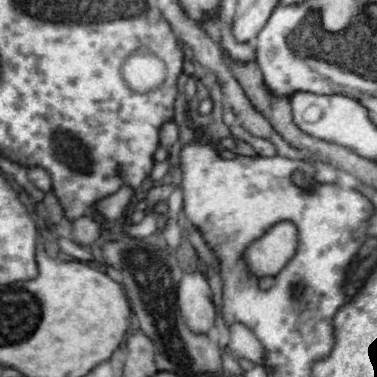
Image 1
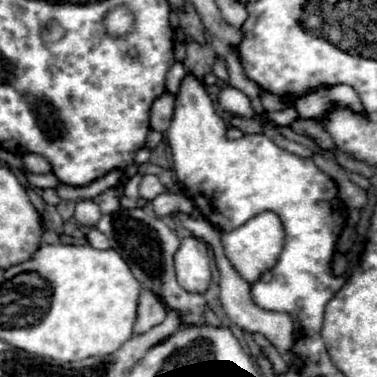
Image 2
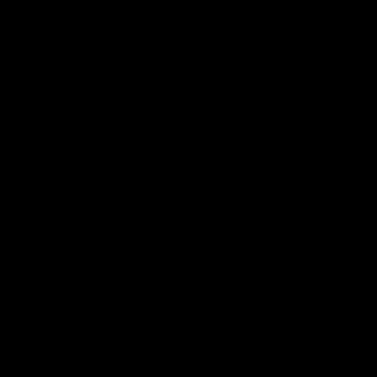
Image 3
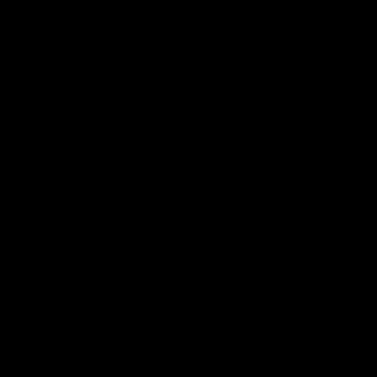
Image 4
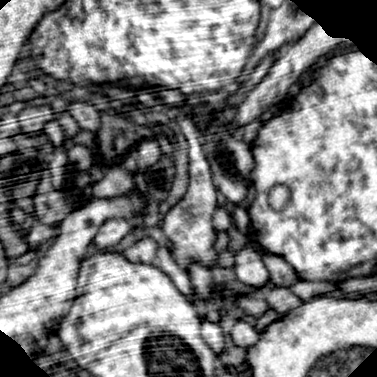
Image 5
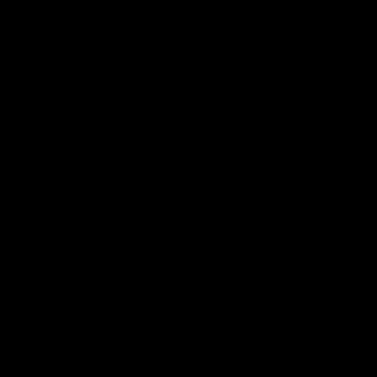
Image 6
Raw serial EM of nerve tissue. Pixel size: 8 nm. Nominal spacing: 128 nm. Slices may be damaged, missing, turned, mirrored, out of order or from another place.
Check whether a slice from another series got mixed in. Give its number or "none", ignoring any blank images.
none

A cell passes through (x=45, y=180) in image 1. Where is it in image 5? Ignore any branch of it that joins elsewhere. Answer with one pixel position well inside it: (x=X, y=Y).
(x=280, y=273)

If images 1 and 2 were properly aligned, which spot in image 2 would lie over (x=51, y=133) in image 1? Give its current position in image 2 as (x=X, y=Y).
(x=41, y=122)

